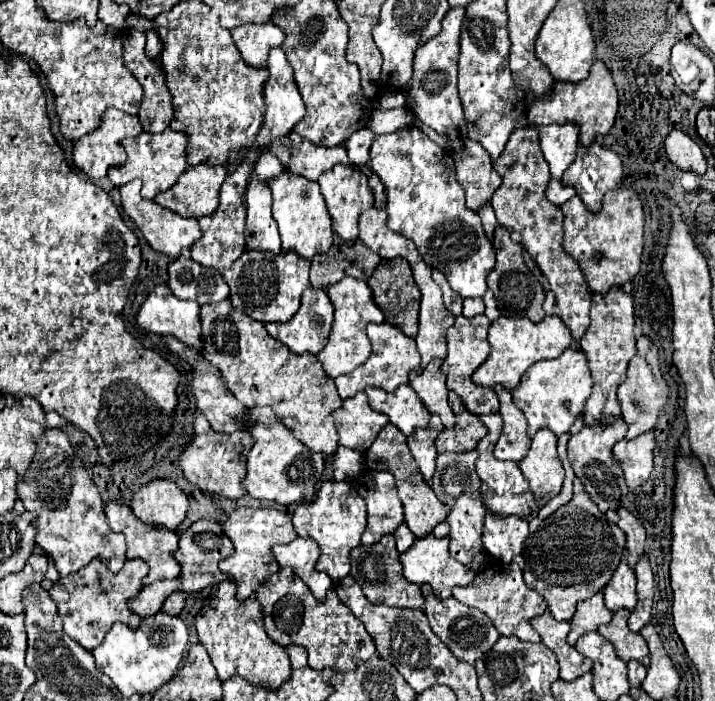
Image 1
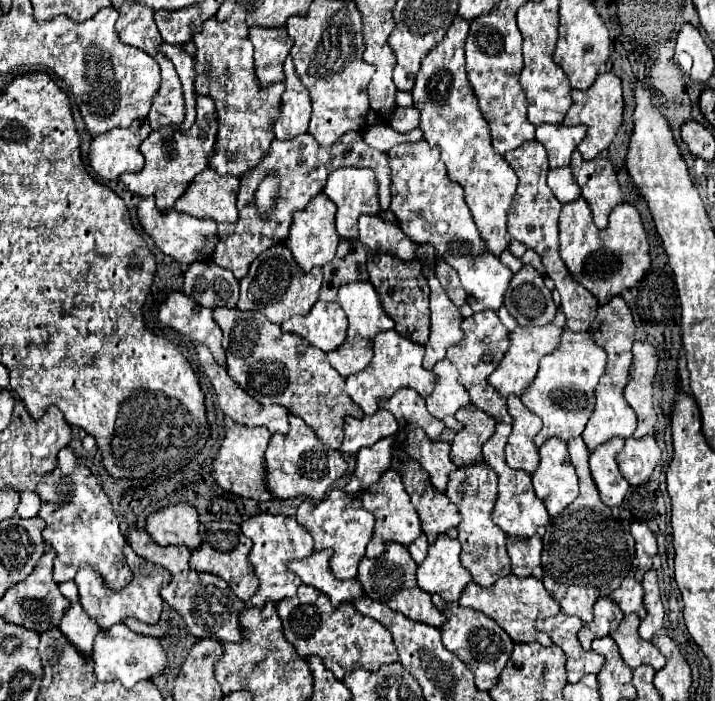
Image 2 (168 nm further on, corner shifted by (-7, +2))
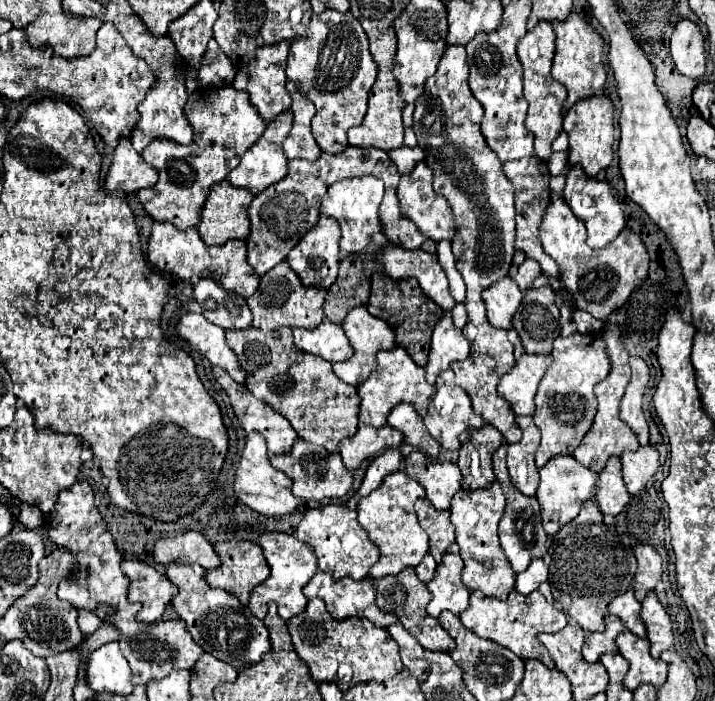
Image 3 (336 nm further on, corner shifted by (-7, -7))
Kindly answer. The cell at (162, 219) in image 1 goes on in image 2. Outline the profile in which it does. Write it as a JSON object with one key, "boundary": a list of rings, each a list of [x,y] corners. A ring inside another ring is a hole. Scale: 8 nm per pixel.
{"boundary":[[[141,198],[139,208],[137,208],[137,216],[139,216],[143,230],[155,240],[155,246],[163,254],[169,254],[171,258],[175,258],[177,262],[183,262],[183,264],[193,264],[199,260],[207,262],[211,252],[213,252],[213,246],[219,240],[217,224],[211,218],[205,218],[205,220],[193,218],[193,216],[187,216],[187,214],[181,214],[175,210],[161,212],[161,210],[157,210],[153,198]]]}

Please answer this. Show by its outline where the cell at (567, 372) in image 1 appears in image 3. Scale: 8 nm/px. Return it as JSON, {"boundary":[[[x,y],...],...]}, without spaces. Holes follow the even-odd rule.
{"boundary":[[[573,333],[569,337],[557,337],[551,357],[553,363],[539,383],[539,391],[535,395],[537,411],[533,415],[533,421],[543,435],[535,455],[537,467],[543,467],[551,457],[573,455],[575,447],[593,425],[597,411],[597,397],[593,393],[593,387],[609,375],[611,367],[609,357],[605,355],[605,343],[601,343],[601,339],[595,335]]]}

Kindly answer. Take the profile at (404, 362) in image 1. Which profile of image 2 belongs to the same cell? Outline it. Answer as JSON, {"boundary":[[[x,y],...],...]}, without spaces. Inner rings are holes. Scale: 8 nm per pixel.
{"boundary":[[[385,330],[381,334],[375,336],[373,340],[373,360],[369,362],[369,366],[365,366],[365,370],[351,374],[347,378],[347,392],[353,398],[353,402],[365,412],[365,414],[373,414],[379,410],[377,400],[379,398],[391,398],[399,388],[413,388],[417,390],[423,398],[433,390],[435,384],[435,374],[425,370],[421,366],[423,362],[423,346],[411,342],[409,338],[397,334],[395,330]]]}

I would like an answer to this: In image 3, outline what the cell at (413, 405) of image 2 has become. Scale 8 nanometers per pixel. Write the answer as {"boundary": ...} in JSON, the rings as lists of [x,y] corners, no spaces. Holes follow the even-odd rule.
{"boundary":[[[401,403],[391,409],[387,423],[405,435],[405,443],[413,445],[415,449],[423,451],[429,457],[437,457],[441,445],[429,435],[429,431],[423,425],[423,419],[417,415],[415,407],[411,403]]]}

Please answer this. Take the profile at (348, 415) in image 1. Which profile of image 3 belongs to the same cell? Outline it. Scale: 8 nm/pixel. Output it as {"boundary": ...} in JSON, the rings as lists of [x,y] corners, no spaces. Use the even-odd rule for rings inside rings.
{"boundary":[[[359,423],[357,433],[353,437],[347,437],[339,443],[339,453],[343,453],[343,463],[349,471],[357,469],[363,461],[369,461],[383,453],[385,449],[399,447],[403,443],[401,431],[385,425],[381,429],[369,427]]]}

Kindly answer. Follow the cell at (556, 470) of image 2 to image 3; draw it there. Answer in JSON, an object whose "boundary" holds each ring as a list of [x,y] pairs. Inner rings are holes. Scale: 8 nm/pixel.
{"boundary":[[[553,457],[541,473],[541,483],[537,489],[537,501],[541,505],[541,519],[543,519],[543,529],[547,535],[555,535],[565,523],[575,519],[583,507],[585,501],[593,499],[597,493],[597,473],[589,471],[581,463],[577,463],[573,457]]]}

